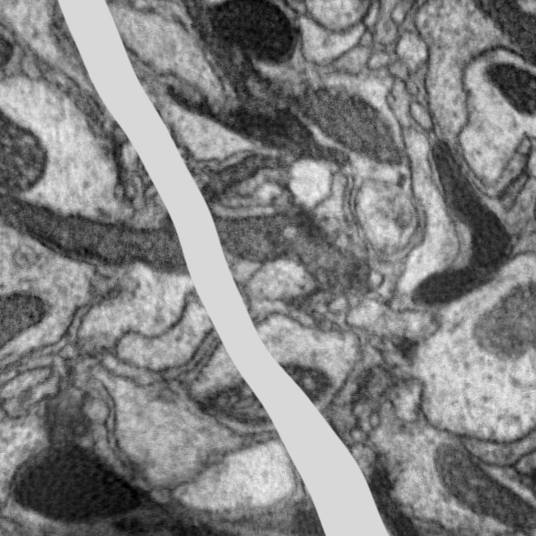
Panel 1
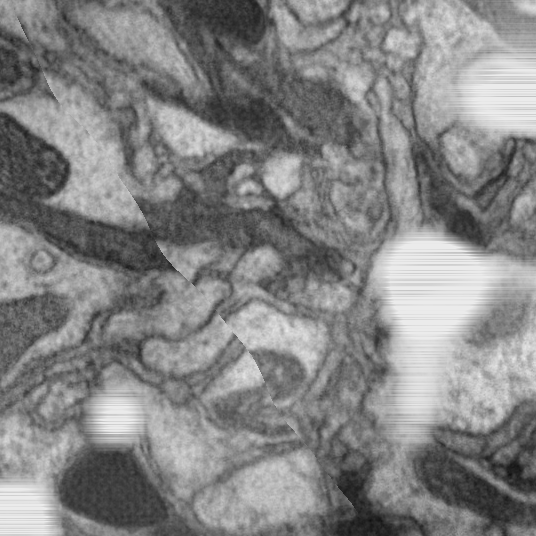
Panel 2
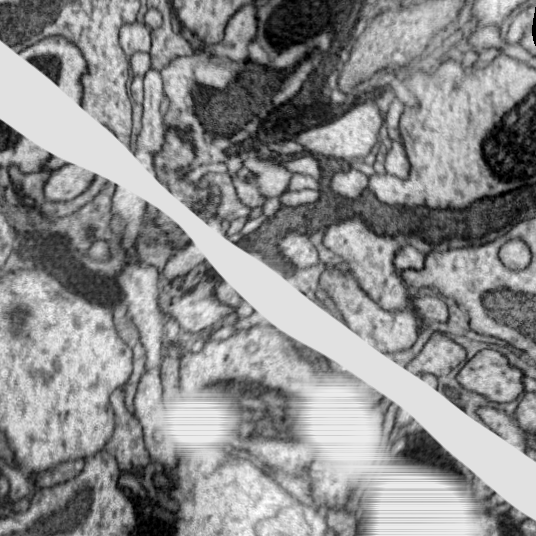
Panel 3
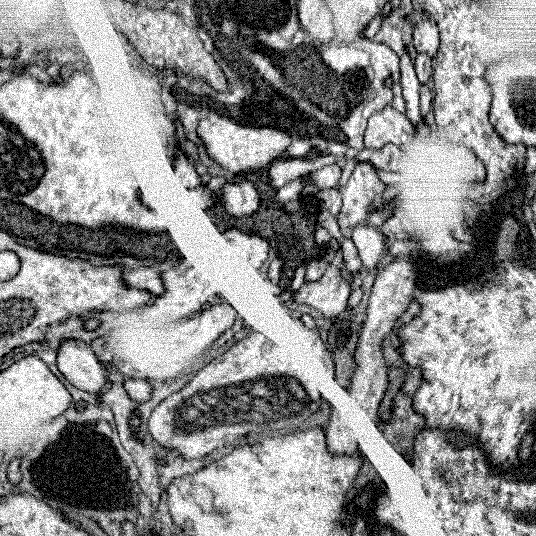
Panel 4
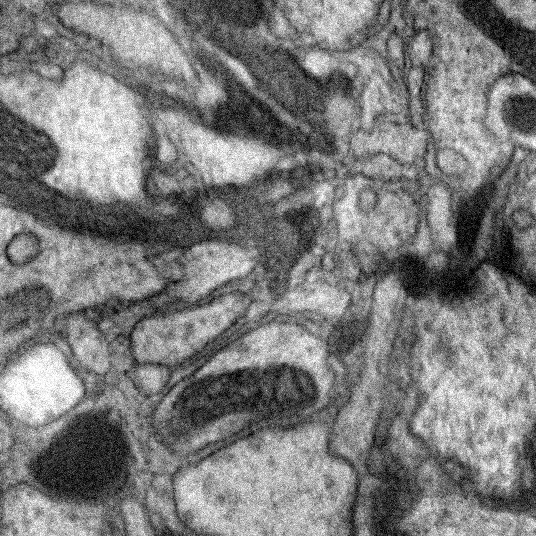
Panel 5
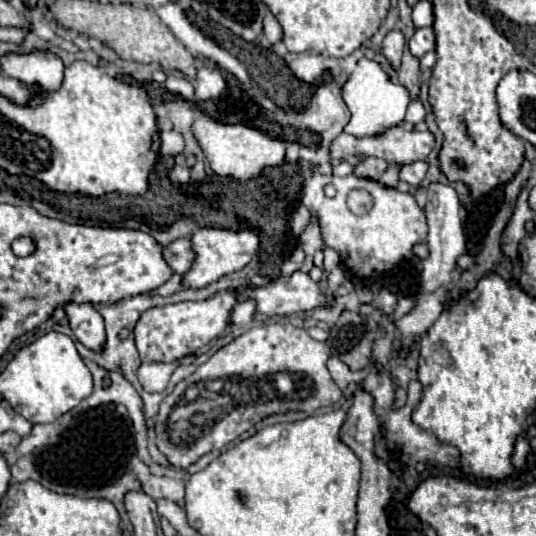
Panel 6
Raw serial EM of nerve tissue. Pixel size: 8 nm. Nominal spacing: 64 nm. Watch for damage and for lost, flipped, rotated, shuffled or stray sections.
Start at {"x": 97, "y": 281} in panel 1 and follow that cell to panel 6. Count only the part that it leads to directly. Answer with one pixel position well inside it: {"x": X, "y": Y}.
{"x": 178, "y": 255}

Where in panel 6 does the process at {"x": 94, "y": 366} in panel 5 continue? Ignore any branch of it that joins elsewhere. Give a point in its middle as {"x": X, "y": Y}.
{"x": 88, "y": 325}

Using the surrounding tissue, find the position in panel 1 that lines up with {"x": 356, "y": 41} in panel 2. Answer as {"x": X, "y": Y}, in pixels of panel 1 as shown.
{"x": 374, "y": 46}

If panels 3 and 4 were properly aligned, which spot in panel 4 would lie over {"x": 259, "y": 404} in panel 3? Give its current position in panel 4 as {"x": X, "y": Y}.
{"x": 244, "y": 396}

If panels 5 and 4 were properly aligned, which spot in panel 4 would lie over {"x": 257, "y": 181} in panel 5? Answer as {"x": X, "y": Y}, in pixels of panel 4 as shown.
{"x": 277, "y": 163}

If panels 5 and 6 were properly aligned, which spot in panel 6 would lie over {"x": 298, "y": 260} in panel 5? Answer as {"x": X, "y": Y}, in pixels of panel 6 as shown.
{"x": 289, "y": 258}

